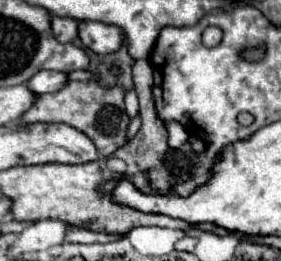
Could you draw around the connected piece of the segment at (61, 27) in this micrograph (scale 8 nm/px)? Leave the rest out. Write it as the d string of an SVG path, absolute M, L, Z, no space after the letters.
M52 17L52 29L60 43L70 43L78 37L78 25L80 21L72 17Z

